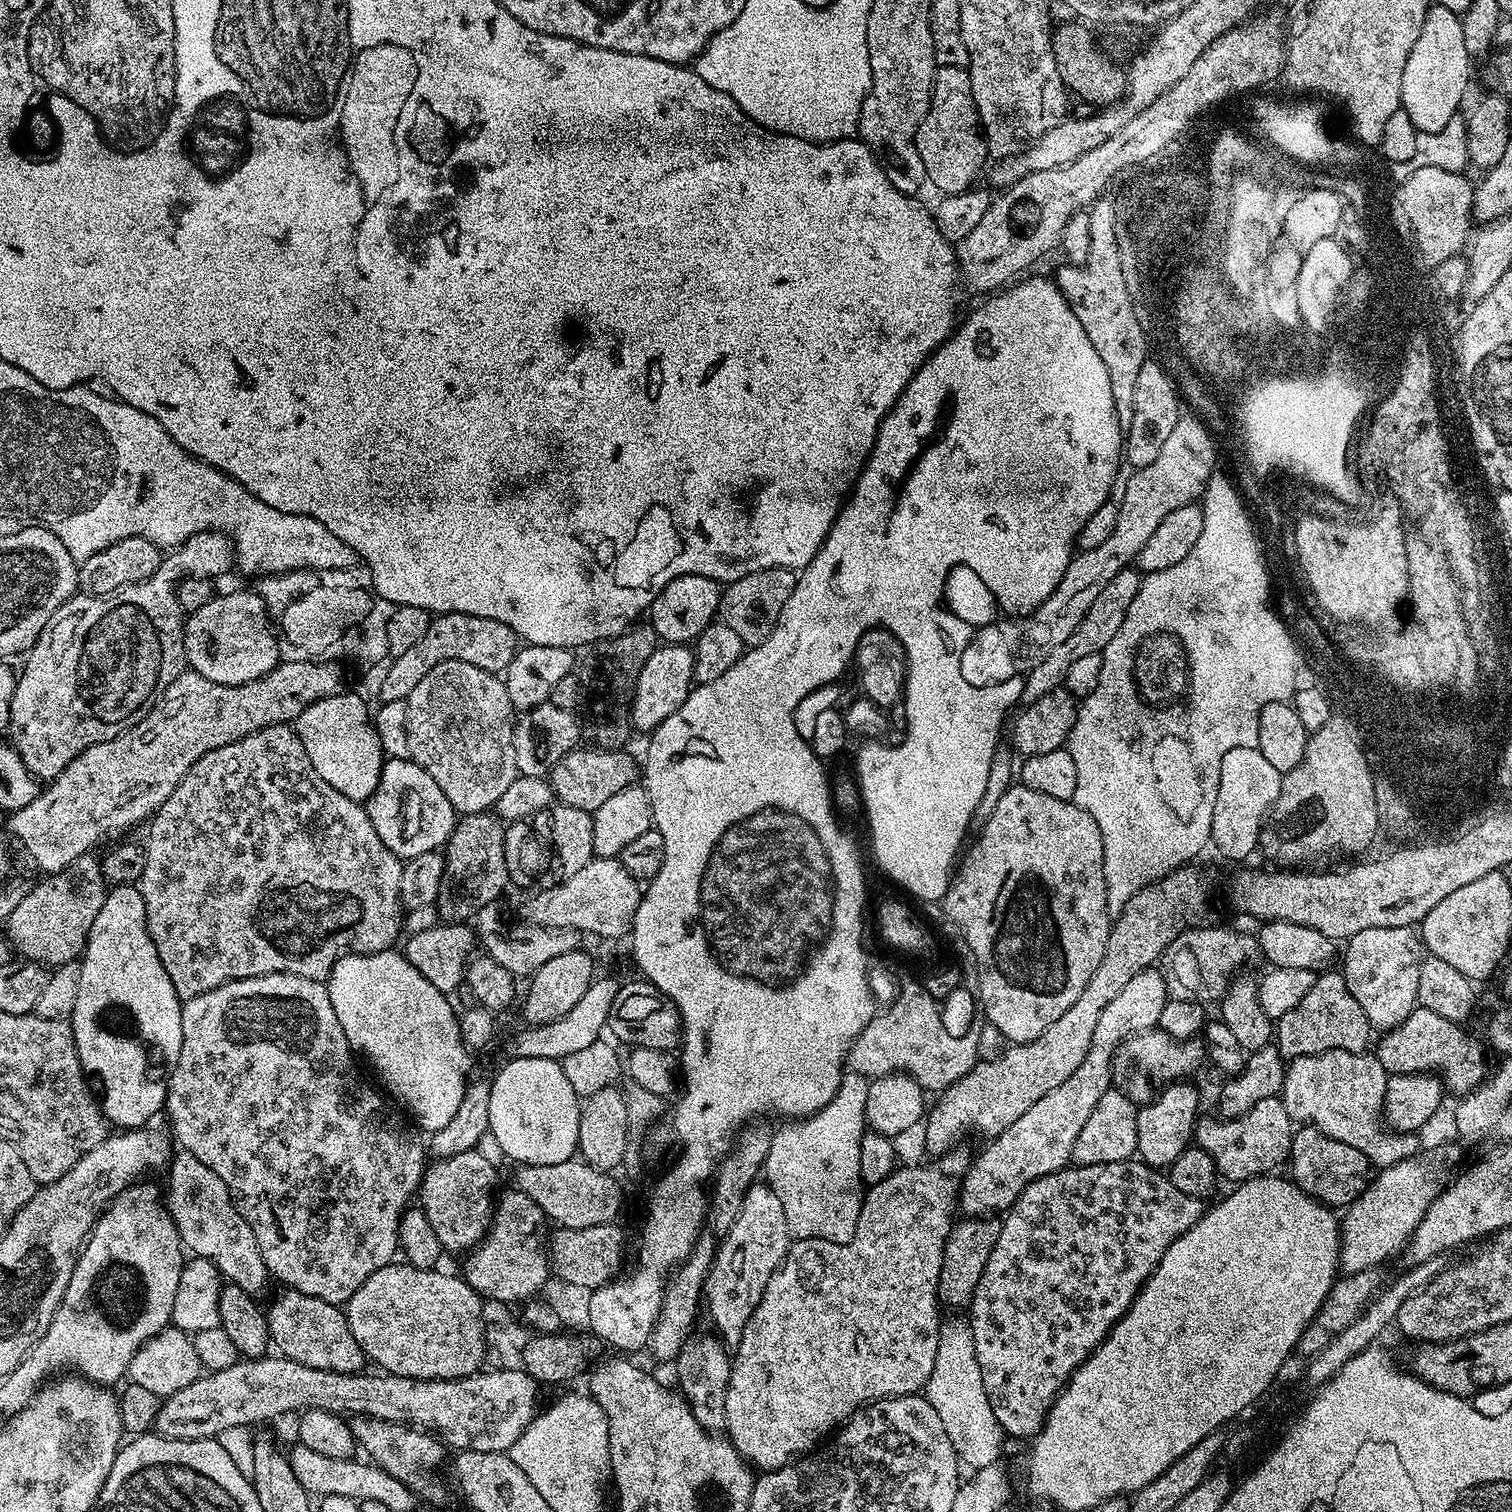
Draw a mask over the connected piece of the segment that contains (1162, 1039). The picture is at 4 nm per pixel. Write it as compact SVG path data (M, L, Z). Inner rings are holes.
M1159 1026L1145 1028L1142 1032L1133 1032L1116 1048L1112 1059L1111 1087L1130 1098L1134 1105L1149 1104L1169 1084L1183 1081L1187 1077L1184 1075L1194 1071L1200 1059L1205 1059L1205 1045L1199 1039L1188 1039L1171 1036Z

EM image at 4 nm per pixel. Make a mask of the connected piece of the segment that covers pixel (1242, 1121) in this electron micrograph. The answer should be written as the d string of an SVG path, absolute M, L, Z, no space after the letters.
M1271 1096L1262 1102L1253 1105L1245 1112L1239 1113L1235 1118L1226 1118L1230 1120L1204 1120L1197 1119L1194 1129L1195 1143L1216 1164L1217 1173L1224 1176L1231 1182L1243 1182L1253 1180L1256 1176L1263 1176L1271 1173L1280 1163L1287 1161L1292 1154L1292 1138L1294 1135L1294 1121L1286 1114L1286 1106L1280 1096Z

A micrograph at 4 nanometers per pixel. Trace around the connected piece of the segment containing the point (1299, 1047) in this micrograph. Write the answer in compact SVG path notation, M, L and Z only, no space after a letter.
M1339 971L1317 975L1316 981L1294 1010L1274 1024L1274 1043L1285 1058L1322 1054L1330 1050L1367 1053L1368 1035L1374 1032L1366 1018L1366 1010L1358 1006L1358 998L1350 994Z

